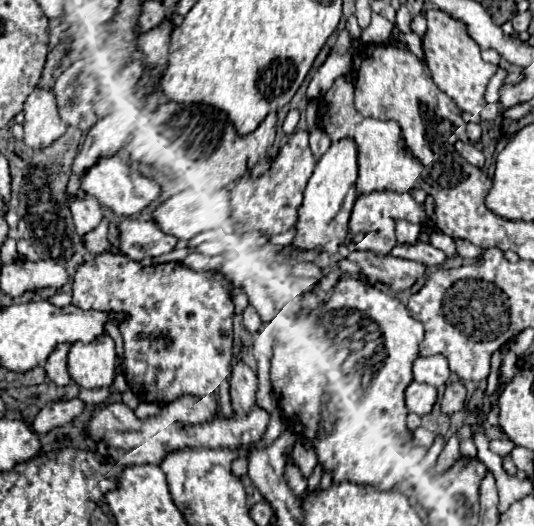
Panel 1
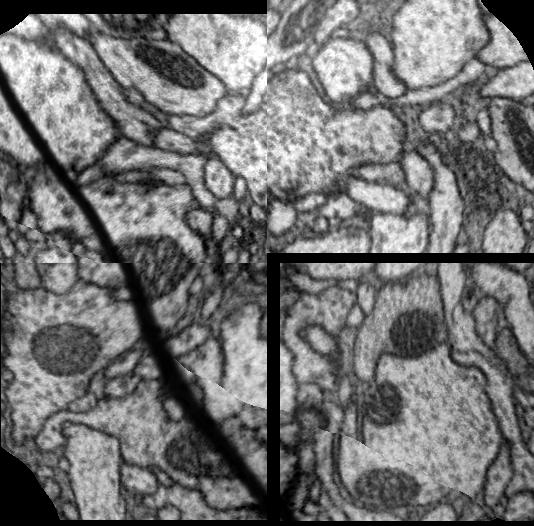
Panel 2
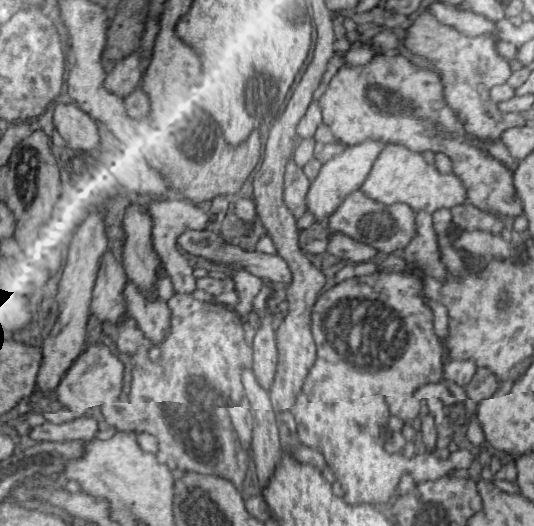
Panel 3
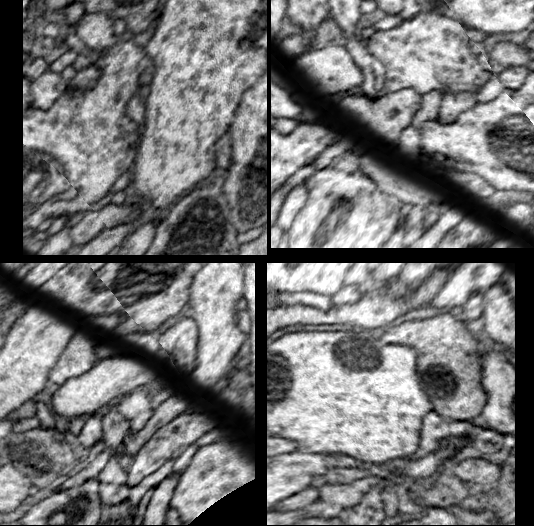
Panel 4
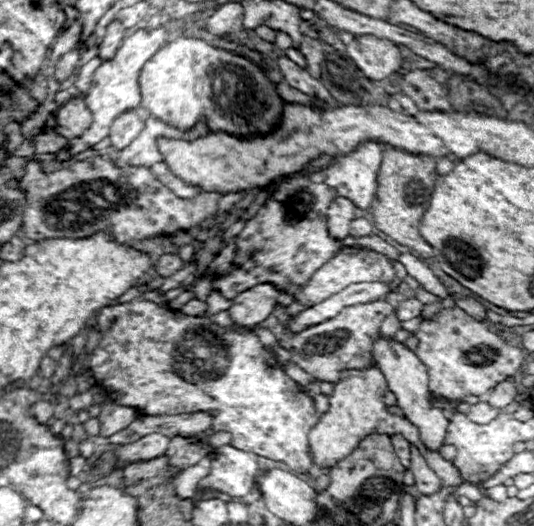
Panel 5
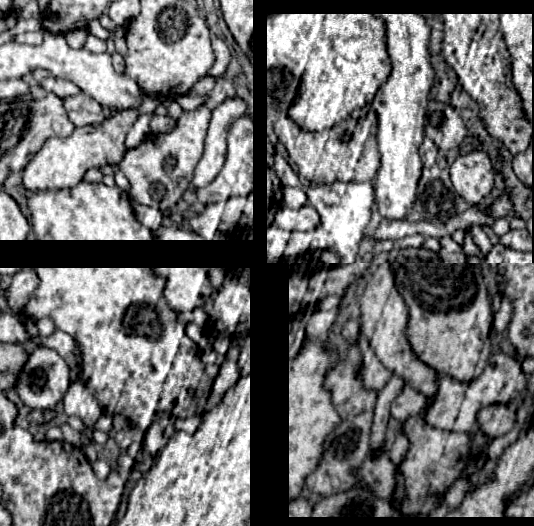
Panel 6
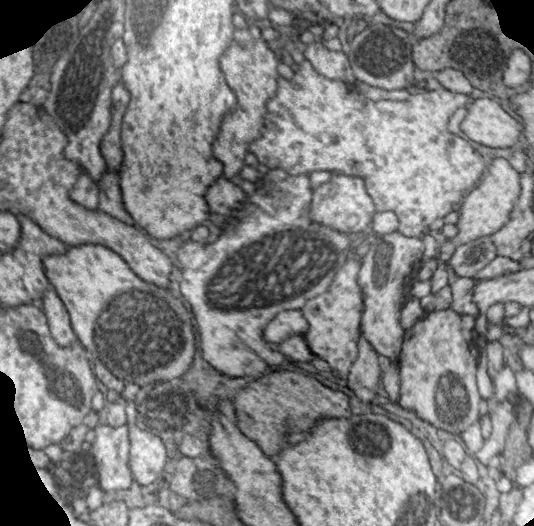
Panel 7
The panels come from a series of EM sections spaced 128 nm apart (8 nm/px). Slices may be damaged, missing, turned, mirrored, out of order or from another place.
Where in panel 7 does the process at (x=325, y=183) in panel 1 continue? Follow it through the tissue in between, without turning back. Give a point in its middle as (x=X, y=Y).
(x=533, y=286)

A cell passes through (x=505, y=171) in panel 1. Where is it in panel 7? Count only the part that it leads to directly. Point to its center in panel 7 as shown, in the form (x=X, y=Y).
(x=488, y=124)

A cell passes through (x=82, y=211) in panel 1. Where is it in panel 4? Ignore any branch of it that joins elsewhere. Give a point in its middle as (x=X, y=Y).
(x=77, y=359)

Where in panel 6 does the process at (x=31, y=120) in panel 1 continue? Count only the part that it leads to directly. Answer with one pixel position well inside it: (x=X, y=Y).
(x=473, y=176)

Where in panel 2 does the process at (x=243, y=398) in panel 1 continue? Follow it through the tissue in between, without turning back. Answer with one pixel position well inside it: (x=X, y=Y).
(x=219, y=179)

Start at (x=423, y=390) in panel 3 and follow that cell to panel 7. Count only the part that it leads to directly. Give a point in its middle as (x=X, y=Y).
(x=334, y=65)

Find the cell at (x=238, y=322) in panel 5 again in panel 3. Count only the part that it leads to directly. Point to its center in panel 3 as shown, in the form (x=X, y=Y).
(x=269, y=267)

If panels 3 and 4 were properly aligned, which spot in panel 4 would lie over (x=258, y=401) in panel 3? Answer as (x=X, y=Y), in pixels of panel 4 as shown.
(x=152, y=225)

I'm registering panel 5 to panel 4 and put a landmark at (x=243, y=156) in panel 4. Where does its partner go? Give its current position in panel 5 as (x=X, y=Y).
(x=5, y=238)

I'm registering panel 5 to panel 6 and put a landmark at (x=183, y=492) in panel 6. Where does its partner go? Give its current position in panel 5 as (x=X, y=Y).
(x=35, y=316)

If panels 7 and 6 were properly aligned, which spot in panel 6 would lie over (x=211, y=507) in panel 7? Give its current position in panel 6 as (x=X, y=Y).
(x=445, y=96)

